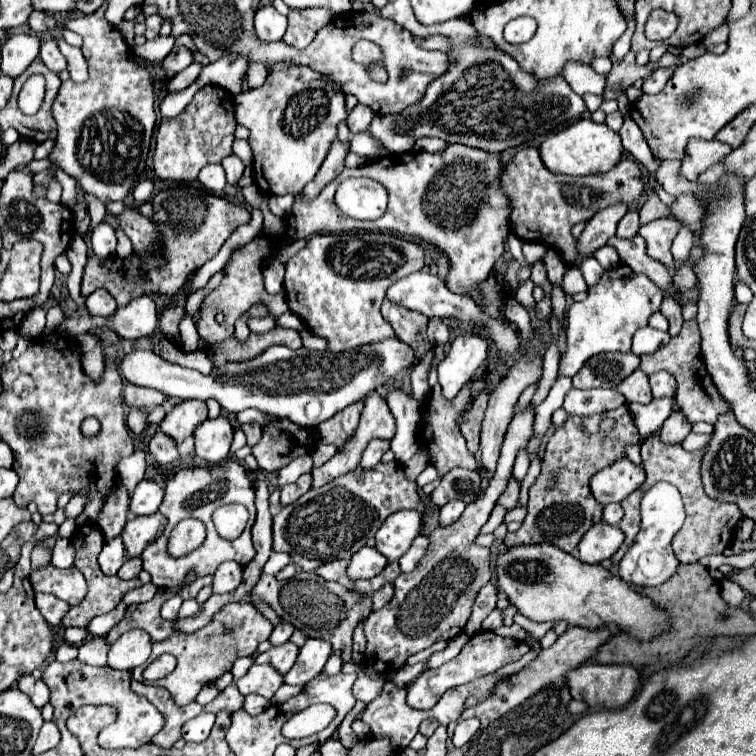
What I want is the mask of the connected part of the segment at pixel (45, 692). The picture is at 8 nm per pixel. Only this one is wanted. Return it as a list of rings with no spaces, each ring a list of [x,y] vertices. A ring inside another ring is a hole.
[[[22,676],[18,680],[18,688],[32,700],[34,706],[42,708],[46,702],[48,702],[48,696],[50,696],[50,690],[48,686],[42,682],[42,680],[34,680],[34,676]]]

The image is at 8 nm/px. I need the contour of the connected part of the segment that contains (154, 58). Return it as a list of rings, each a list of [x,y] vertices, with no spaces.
[[[158,36],[158,38],[150,40],[150,42],[140,44],[140,46],[134,44],[132,52],[134,52],[134,56],[144,58],[144,60],[148,60],[152,64],[160,64],[160,60],[164,60],[170,54],[172,48],[174,48],[174,38],[172,36],[166,36],[166,38]]]

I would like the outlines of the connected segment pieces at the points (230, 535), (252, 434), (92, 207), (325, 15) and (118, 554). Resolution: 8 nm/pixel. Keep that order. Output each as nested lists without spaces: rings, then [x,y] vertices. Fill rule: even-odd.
[[[228,504],[228,506],[220,506],[212,514],[212,520],[222,538],[234,540],[242,534],[242,530],[248,522],[248,512],[242,504]]]
[[[256,422],[244,424],[242,430],[244,430],[244,434],[248,436],[248,446],[254,446],[254,444],[260,440],[260,426],[258,426]]]
[[[84,194],[84,202],[88,206],[88,214],[90,214],[91,218],[90,230],[92,230],[96,224],[100,224],[104,220],[106,208],[104,208],[104,204],[100,200],[94,200],[92,196],[86,196],[86,194]]]
[[[322,8],[310,10],[290,10],[288,14],[288,30],[284,34],[284,42],[292,44],[294,48],[306,48],[316,36],[320,28],[324,28],[332,20],[332,12]]]
[[[118,536],[118,538],[106,540],[104,548],[98,556],[98,564],[100,564],[102,572],[108,576],[114,576],[120,570],[120,566],[124,564],[124,560],[126,560],[126,550],[124,550],[122,538]]]

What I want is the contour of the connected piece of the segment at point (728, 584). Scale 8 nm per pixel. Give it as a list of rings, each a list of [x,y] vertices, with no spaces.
[[[722,580],[720,586],[722,586],[722,598],[724,598],[726,604],[730,604],[730,606],[740,606],[742,604],[746,594],[738,584],[734,584],[732,580]]]

